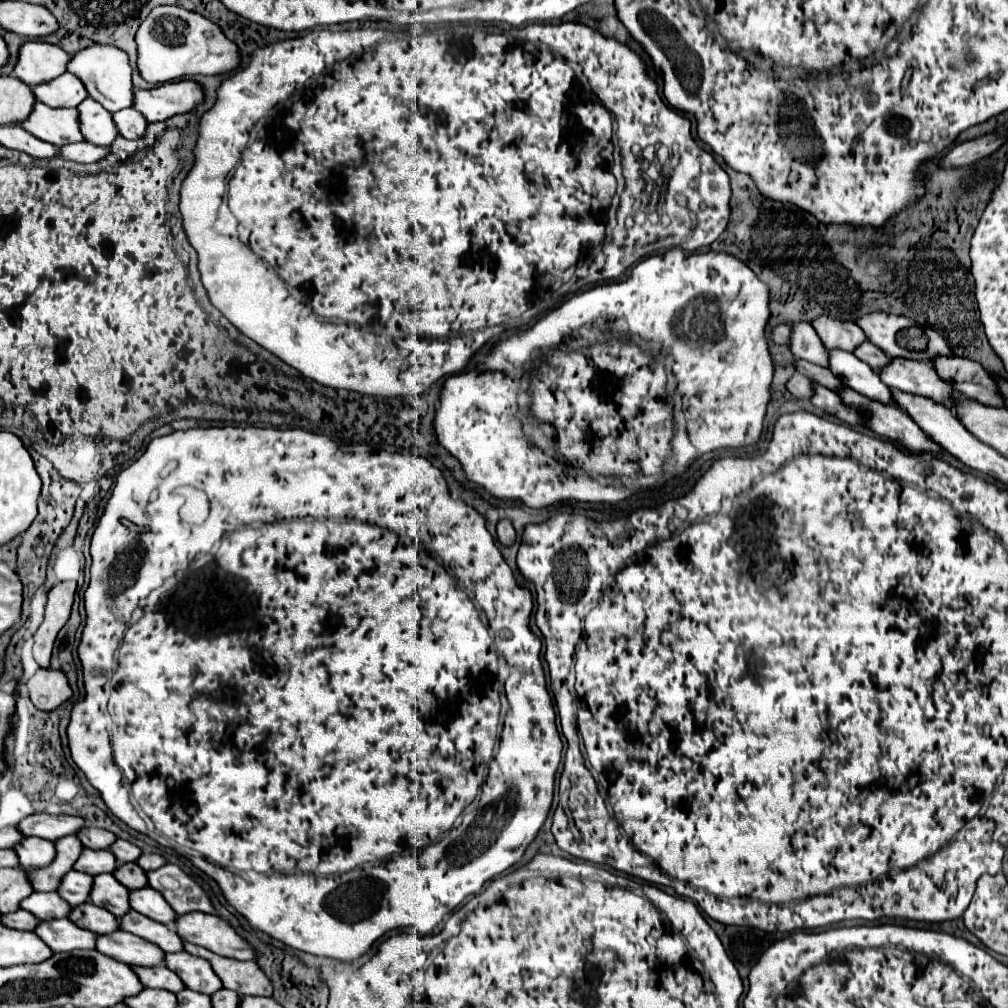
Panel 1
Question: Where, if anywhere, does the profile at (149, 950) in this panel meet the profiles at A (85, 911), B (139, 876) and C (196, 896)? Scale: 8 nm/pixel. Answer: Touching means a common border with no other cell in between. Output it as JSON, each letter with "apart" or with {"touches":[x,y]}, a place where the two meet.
{"A":{"touches":[109,932]},"B":"apart","C":"apart"}

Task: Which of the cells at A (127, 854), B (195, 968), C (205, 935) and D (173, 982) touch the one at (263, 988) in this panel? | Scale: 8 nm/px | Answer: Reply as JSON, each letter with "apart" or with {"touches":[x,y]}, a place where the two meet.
{"A":"apart","B":{"touches":[208,963]},"C":{"touches":[218,954]},"D":"apart"}

